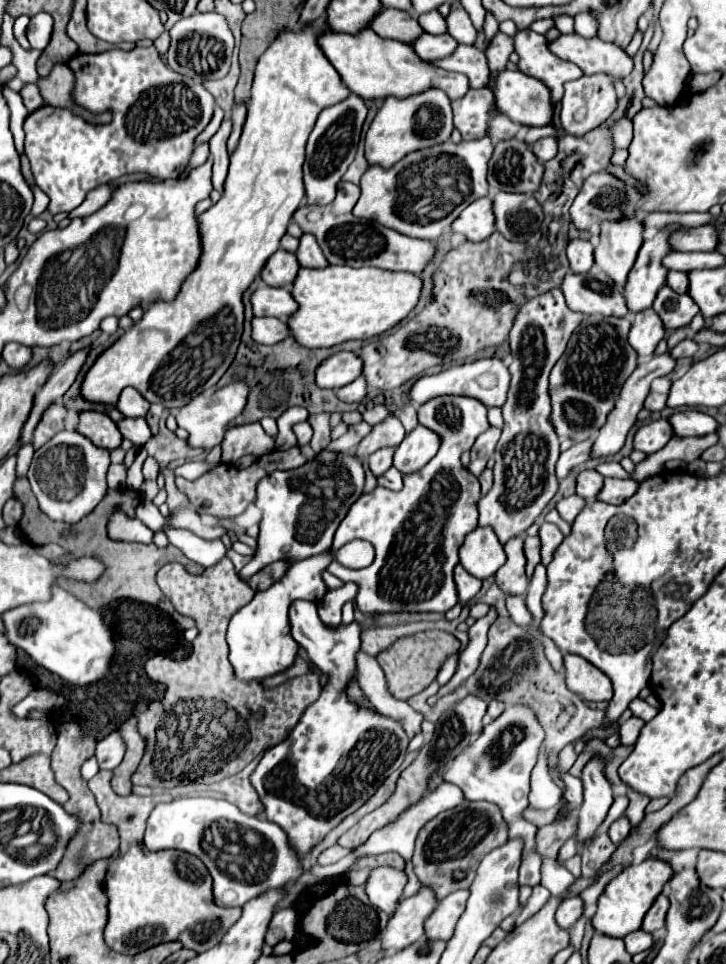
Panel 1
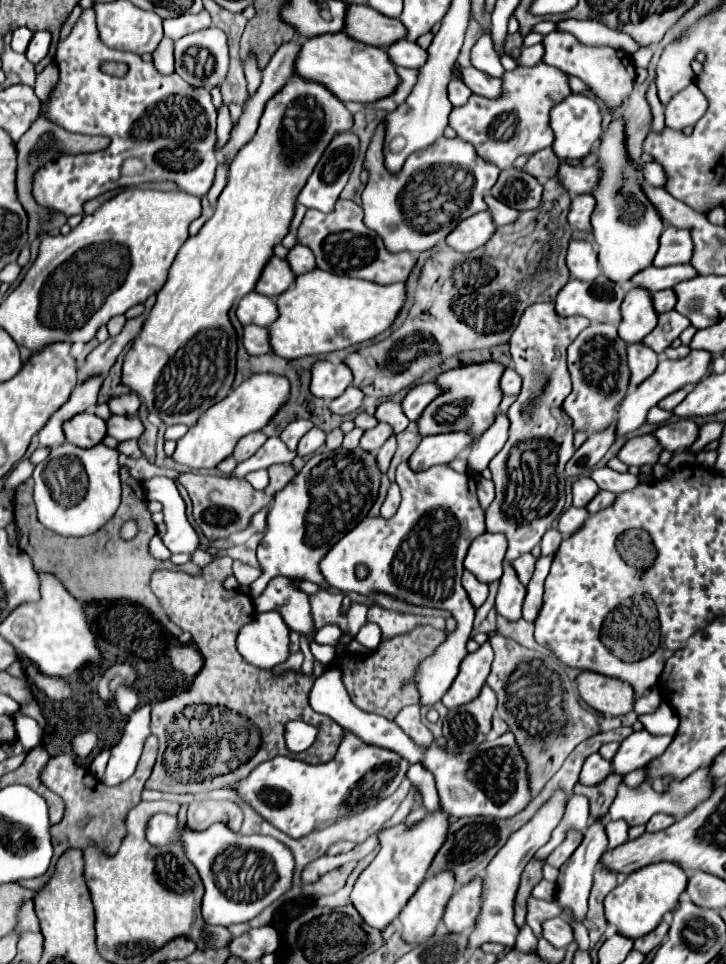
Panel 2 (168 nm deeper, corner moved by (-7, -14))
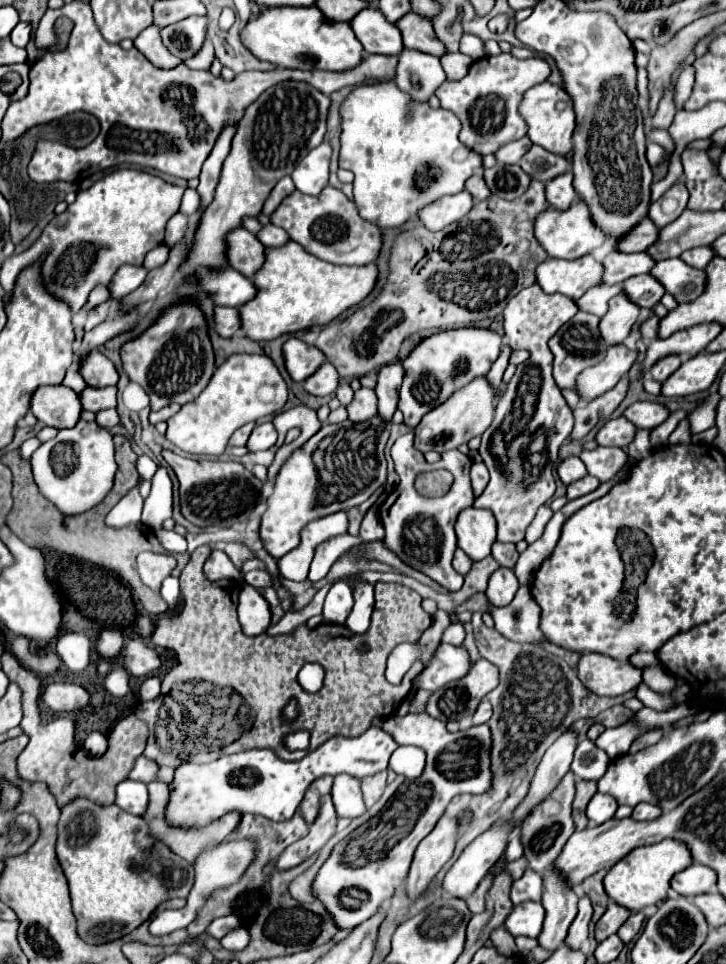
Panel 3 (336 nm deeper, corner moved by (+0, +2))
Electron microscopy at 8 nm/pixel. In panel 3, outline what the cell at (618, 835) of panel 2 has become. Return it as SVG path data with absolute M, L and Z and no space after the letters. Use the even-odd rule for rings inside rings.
M595 792L595 796L589 800L589 806L587 806L587 818L593 826L597 826L601 822L611 820L615 810L617 810L617 802L613 800L613 796Z

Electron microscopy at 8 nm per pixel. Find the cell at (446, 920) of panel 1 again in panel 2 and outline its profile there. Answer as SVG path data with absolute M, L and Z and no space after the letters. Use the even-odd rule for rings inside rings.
M476 878L470 884L458 888L450 898L444 912L444 926L450 934L464 934L472 930L476 916L480 912L480 896L482 896L482 880Z

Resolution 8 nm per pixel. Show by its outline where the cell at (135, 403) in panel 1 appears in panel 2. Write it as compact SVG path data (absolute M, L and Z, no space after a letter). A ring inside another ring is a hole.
M124 394L120 398L112 398L108 402L110 410L116 414L116 416L138 416L138 410L140 410L140 398L136 394Z

